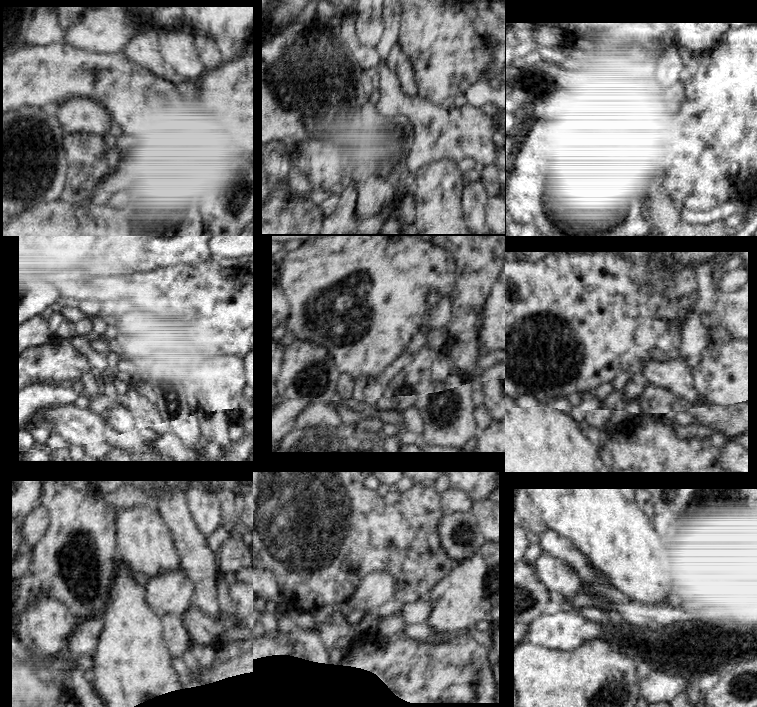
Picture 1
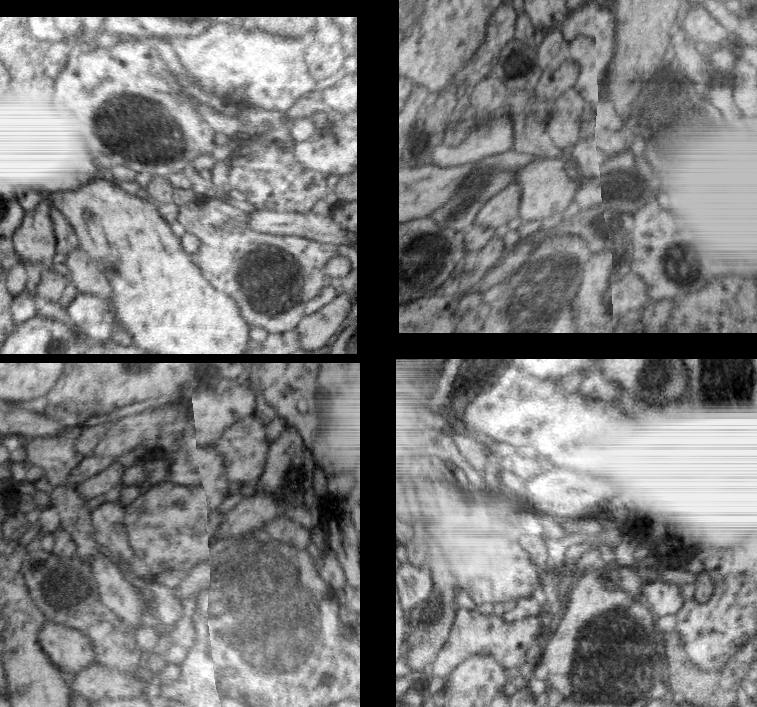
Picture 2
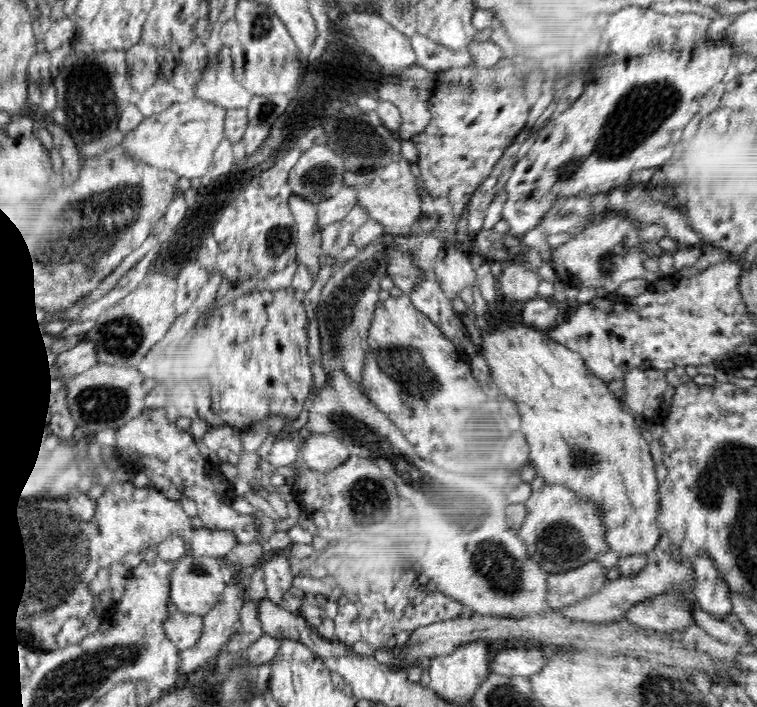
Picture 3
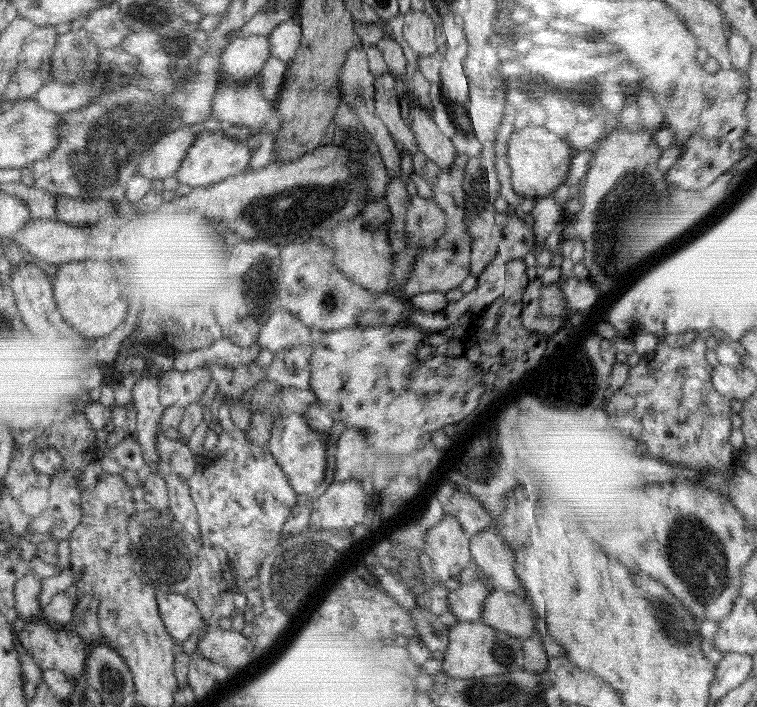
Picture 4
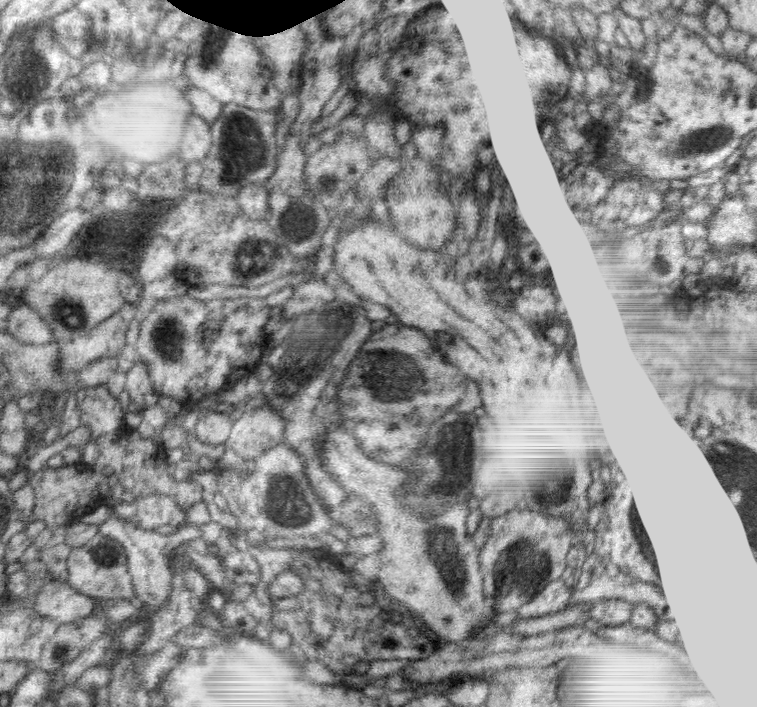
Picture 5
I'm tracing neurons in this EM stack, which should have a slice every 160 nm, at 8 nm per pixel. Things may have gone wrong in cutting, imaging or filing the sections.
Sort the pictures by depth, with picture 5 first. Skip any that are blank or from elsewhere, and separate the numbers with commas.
5, 3, 1, 2, 4

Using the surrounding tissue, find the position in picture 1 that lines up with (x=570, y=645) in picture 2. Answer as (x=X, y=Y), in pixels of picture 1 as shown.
(x=532, y=164)

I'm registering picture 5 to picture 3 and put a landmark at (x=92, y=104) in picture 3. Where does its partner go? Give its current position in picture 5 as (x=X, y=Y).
(x=29, y=63)

